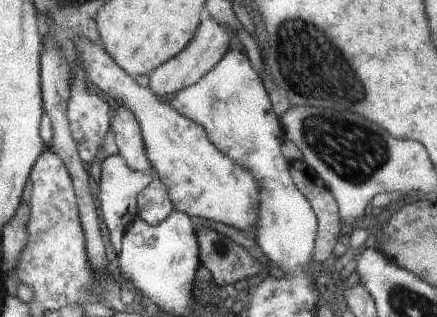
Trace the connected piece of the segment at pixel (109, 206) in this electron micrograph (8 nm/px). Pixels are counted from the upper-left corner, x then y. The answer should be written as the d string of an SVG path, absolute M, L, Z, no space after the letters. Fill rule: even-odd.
M119 154L103 158L99 162L99 166L101 166L102 172L98 193L99 208L101 208L101 216L103 216L103 222L105 222L107 232L109 232L111 246L119 254L125 229L129 226L130 222L133 222L138 217L137 195L146 186L149 186L151 178L149 175L131 170L125 164L125 159Z

